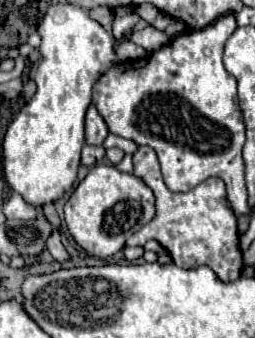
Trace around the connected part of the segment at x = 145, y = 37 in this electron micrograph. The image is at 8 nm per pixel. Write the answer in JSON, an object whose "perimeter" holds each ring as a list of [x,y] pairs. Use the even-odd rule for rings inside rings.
{"perimeter":[[[149,24],[149,26],[143,28],[143,30],[135,30],[135,32],[129,36],[129,40],[133,40],[133,42],[139,44],[139,46],[143,46],[147,52],[155,52],[157,48],[163,48],[165,44],[169,44],[171,36],[167,36],[163,30],[157,30],[157,28],[153,28],[153,26]]]}

